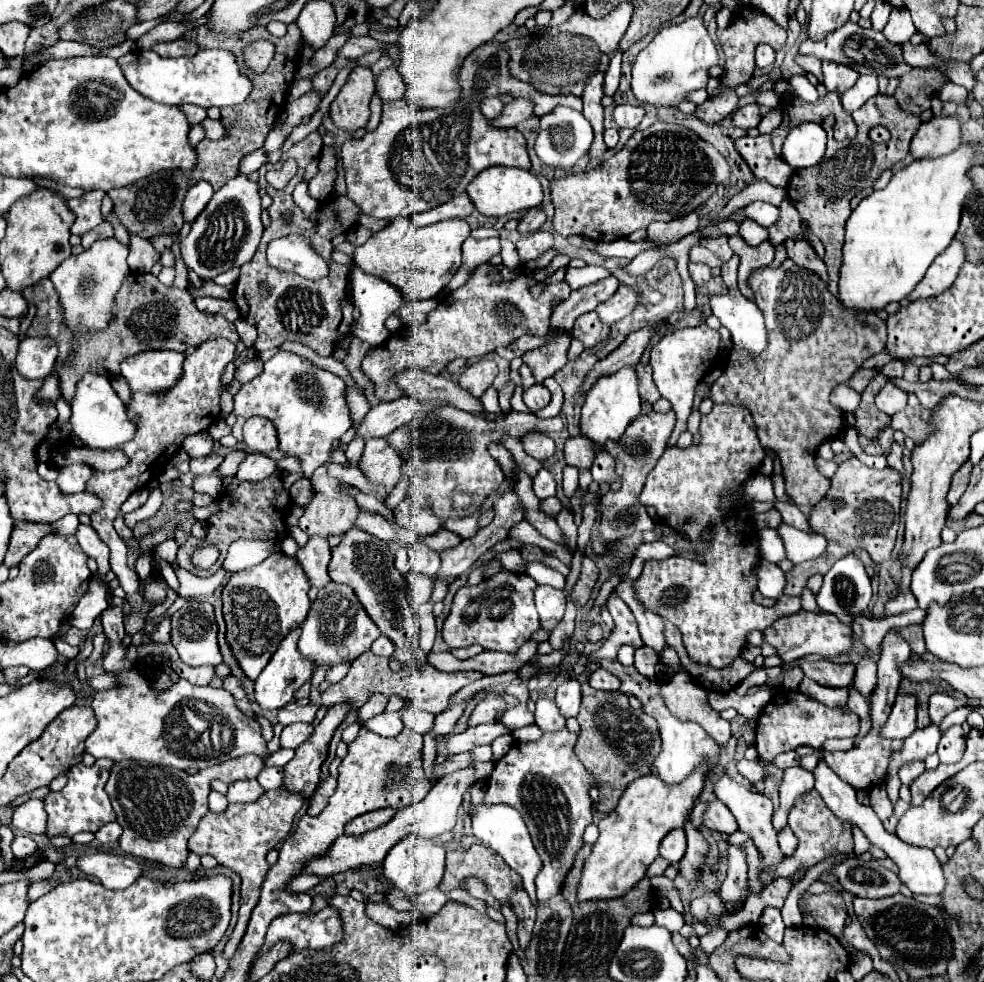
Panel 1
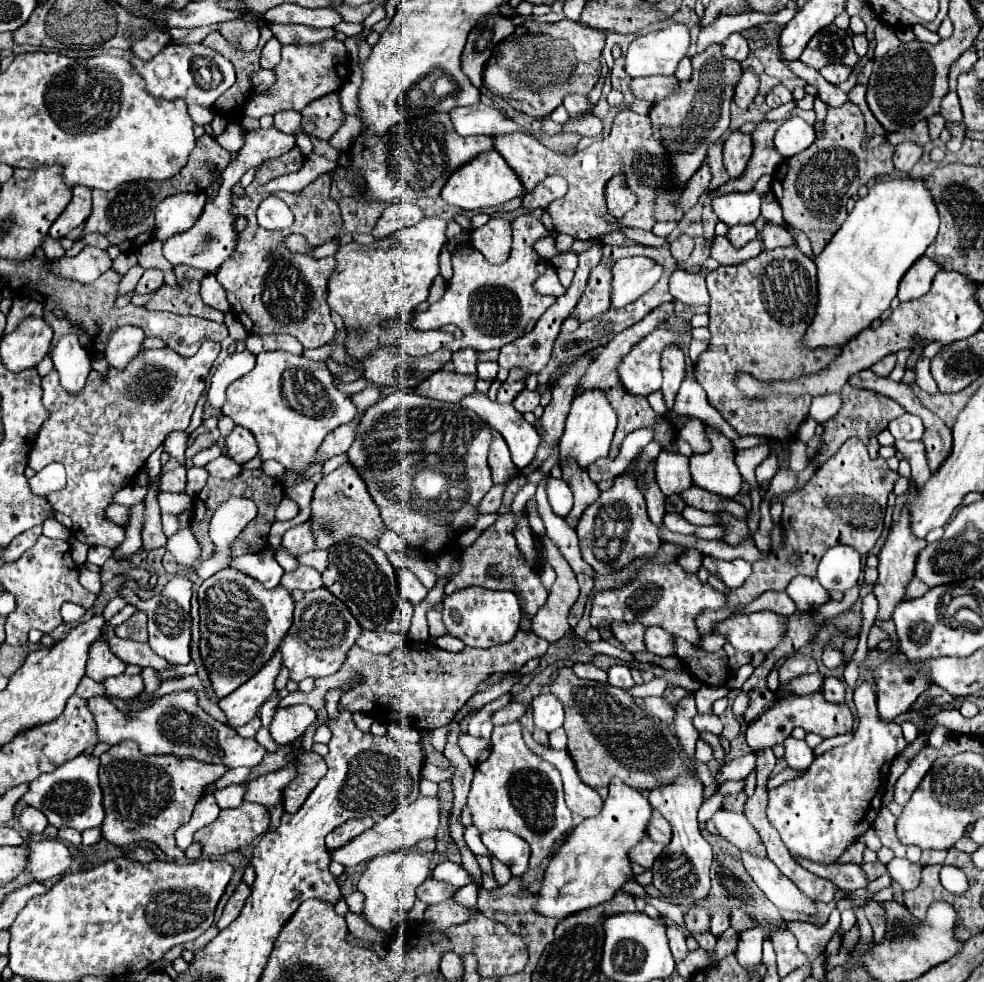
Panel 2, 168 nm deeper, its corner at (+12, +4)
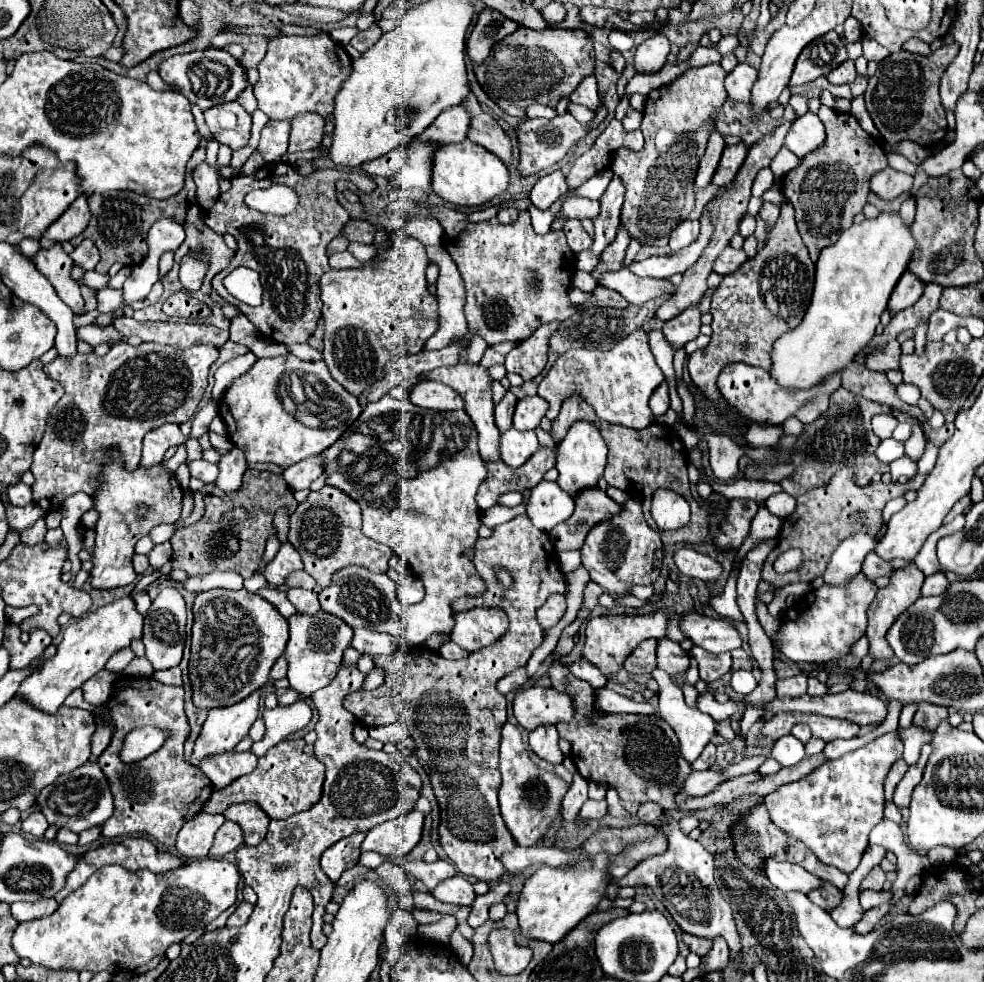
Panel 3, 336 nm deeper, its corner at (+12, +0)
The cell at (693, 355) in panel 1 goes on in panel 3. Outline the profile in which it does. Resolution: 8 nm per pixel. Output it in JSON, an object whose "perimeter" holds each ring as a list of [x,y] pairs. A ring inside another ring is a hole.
{"perimeter":[[[638,329],[610,351],[600,349],[570,349],[558,357],[552,369],[538,385],[538,395],[548,401],[548,419],[556,419],[562,401],[578,391],[604,421],[626,427],[648,427],[654,417],[648,407],[648,399],[654,389],[664,381],[664,373],[656,365],[656,359],[648,345],[648,333]]]}

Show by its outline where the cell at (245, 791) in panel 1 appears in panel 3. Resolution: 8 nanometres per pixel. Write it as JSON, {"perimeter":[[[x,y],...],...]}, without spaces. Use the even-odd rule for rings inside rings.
{"perimeter":[[[200,811],[194,819],[190,819],[178,833],[176,849],[186,859],[202,859],[208,855],[212,847],[214,833],[224,823],[222,815],[208,815]]]}

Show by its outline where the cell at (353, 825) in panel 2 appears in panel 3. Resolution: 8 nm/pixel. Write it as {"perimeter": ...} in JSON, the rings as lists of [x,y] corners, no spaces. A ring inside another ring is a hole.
{"perimeter":[[[354,833],[350,837],[344,837],[340,839],[336,845],[328,847],[324,853],[322,853],[322,859],[320,859],[320,865],[324,869],[324,873],[336,883],[342,875],[342,871],[350,869],[356,865],[358,857],[360,857],[360,843],[364,841],[364,833]]]}

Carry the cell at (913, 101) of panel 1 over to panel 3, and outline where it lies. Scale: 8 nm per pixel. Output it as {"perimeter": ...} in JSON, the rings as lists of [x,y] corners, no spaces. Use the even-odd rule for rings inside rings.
{"perimeter":[[[952,43],[952,45],[942,45],[940,49],[932,51],[932,55],[928,57],[910,51],[898,51],[890,53],[884,61],[878,63],[878,71],[874,79],[870,77],[864,99],[866,99],[866,109],[886,143],[912,139],[920,145],[934,147],[940,141],[944,141],[948,125],[938,85],[944,69],[956,57],[956,53],[958,53],[958,43]]]}

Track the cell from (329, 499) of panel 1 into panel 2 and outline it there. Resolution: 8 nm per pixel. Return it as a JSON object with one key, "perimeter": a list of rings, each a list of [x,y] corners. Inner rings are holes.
{"perimeter":[[[302,523],[298,527],[292,527],[284,533],[284,539],[282,539],[282,547],[298,557],[302,553],[308,553],[314,549],[314,535],[312,535],[312,529],[308,523]]]}

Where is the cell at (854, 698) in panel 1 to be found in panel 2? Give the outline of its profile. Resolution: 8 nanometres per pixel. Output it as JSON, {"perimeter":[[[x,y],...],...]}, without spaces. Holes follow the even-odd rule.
{"perimeter":[[[824,677],[824,685],[820,689],[826,701],[830,703],[842,703],[844,701],[844,683],[836,677]]]}

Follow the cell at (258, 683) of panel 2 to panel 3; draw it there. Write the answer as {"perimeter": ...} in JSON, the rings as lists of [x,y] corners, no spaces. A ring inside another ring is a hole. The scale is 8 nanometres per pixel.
{"perimeter":[[[262,689],[230,707],[218,707],[208,713],[208,719],[196,739],[190,763],[198,765],[202,757],[234,749],[244,739],[258,717],[258,701]]]}

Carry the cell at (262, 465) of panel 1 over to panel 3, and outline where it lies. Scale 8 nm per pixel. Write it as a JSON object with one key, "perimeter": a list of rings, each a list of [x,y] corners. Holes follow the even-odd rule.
{"perimeter":[[[200,459],[200,461],[192,461],[188,467],[190,467],[192,477],[198,477],[206,483],[214,483],[216,477],[218,477],[218,465],[214,465],[214,463],[208,463],[208,461]]]}

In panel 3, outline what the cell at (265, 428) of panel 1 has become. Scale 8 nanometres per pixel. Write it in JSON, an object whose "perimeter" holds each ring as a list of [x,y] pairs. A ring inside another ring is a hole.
{"perimeter":[[[234,447],[230,449],[226,455],[222,455],[220,463],[220,475],[216,479],[216,485],[224,491],[234,491],[242,485],[242,477],[248,469],[248,463],[246,463],[246,457],[244,457],[244,451],[240,447]]]}

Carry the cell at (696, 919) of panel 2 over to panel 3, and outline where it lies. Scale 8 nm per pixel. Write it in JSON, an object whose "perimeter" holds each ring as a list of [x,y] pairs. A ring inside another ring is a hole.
{"perimeter":[[[682,933],[682,941],[686,943],[686,947],[698,955],[706,955],[712,947],[712,941],[710,939],[704,939],[704,937],[696,937],[696,935],[690,935],[690,933]]]}

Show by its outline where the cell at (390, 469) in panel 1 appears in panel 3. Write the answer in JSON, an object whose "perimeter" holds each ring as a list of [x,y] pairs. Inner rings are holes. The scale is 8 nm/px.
{"perimeter":[[[324,485],[320,491],[312,491],[308,499],[296,507],[290,519],[288,541],[300,551],[304,569],[322,587],[330,585],[334,571],[352,563],[368,565],[368,569],[374,573],[382,573],[388,569],[388,559],[394,555],[388,545],[372,541],[362,533],[360,505],[350,495],[332,485]]]}

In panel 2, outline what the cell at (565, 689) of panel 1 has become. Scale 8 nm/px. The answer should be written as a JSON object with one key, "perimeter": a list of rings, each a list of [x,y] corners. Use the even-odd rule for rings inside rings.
{"perimeter":[[[552,693],[536,695],[532,699],[532,711],[534,711],[534,727],[546,733],[552,733],[564,723],[562,703]]]}

